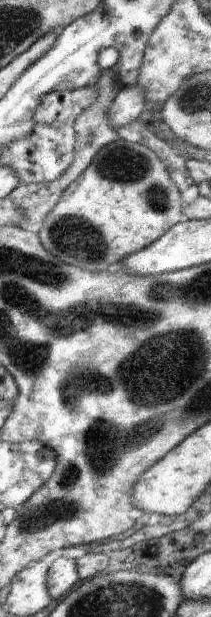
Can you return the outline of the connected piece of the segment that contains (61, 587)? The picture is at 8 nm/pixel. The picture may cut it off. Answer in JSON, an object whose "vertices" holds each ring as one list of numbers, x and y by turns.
{"vertices":[[66,556,57,558,48,568,46,576,47,592,53,600,65,596,79,582,76,562]]}

